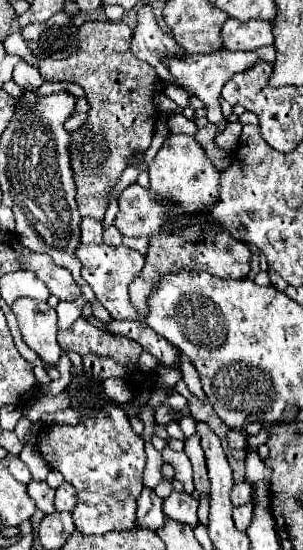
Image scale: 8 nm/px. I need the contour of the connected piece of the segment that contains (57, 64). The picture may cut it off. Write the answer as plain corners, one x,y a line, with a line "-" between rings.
87,21
81,25
79,49
75,55
61,61
43,59
39,65
39,73
47,81
79,83
91,105
87,123
71,133
71,163
75,169
77,205
81,217
103,219
107,211
107,195
117,177
129,165
129,157
137,151
149,149
155,133
157,113
153,97
163,93
165,85
159,81
151,65
131,53
131,39
133,31
123,21

